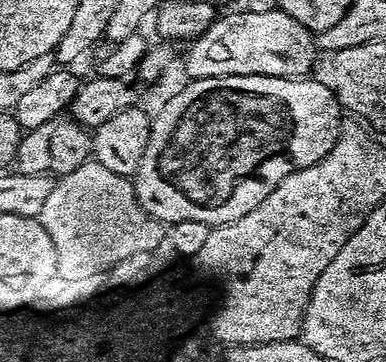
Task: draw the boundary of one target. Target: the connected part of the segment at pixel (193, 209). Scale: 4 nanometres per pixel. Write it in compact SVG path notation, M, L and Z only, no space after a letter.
M240 74L239 76L219 76L218 78L194 78L182 88L178 94L173 94L165 102L165 107L151 118L149 127L149 139L147 148L143 148L143 156L137 164L137 172L132 175L131 181L134 192L137 194L138 204L151 217L164 224L172 224L179 220L199 220L208 226L225 226L229 222L239 220L239 216L247 216L247 212L255 212L287 176L291 176L297 170L311 168L311 164L321 162L337 142L343 132L341 117L343 111L333 96L332 90L324 81L312 82L312 77L304 78L276 78L275 76L263 76L262 74Z

